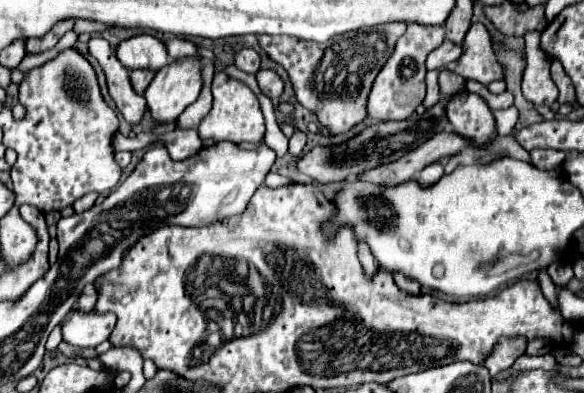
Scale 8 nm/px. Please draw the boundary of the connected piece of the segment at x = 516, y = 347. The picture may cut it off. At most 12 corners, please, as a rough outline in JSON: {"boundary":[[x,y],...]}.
{"boundary":[[523,337],[503,339],[487,357],[491,375],[511,367],[523,355]]}

